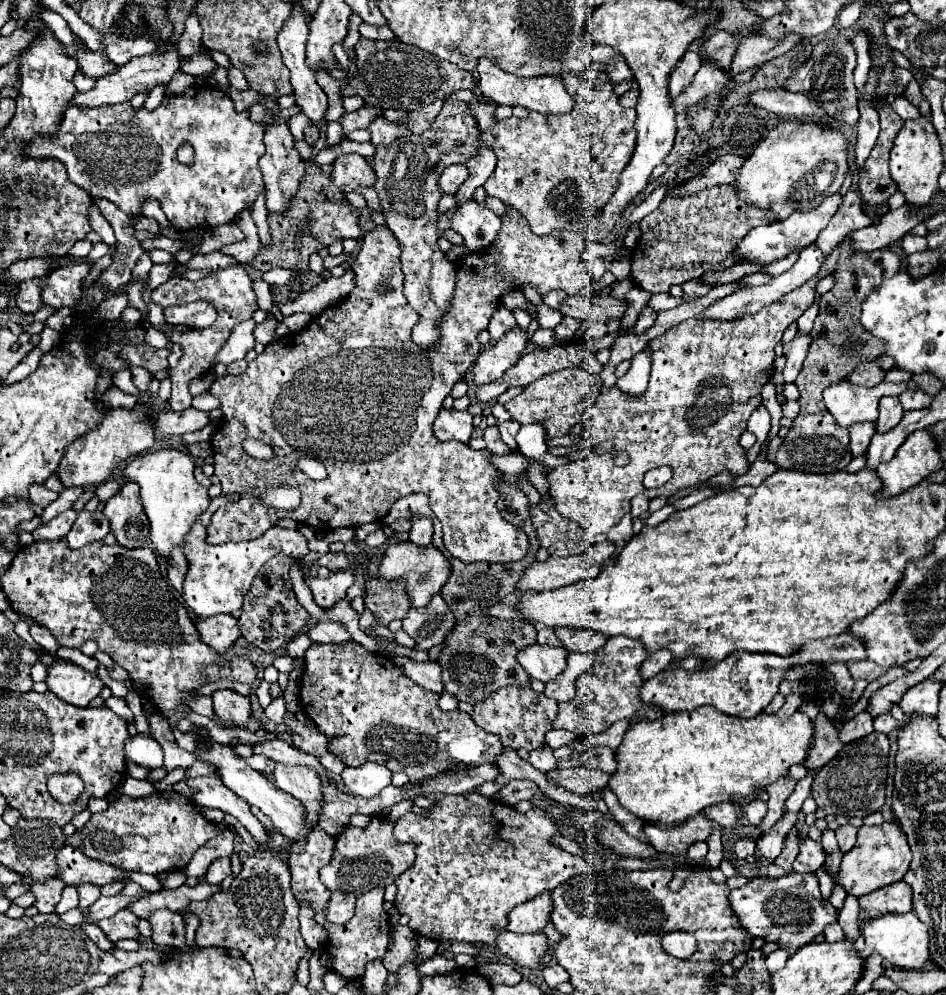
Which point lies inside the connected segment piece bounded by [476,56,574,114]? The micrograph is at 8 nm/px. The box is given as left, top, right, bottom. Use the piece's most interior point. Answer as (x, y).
(543, 93)

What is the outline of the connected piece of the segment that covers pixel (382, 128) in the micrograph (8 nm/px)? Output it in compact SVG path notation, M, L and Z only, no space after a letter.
M378 116L376 120L372 120L372 124L368 126L368 132L372 136L372 144L390 144L394 140L398 140L400 136L410 136L410 132L396 122L388 122L384 116Z

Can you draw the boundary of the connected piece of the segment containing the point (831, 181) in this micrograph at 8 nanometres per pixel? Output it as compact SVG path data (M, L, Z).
M786 120L770 130L766 140L732 172L736 180L730 186L740 200L768 208L774 212L776 220L784 220L792 212L808 212L820 206L836 193L836 186L841 188L849 170L847 148L847 139L836 129L822 128L814 122Z

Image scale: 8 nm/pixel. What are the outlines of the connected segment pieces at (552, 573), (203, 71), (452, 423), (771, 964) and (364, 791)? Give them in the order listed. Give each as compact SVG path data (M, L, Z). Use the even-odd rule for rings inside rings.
M576 554L564 558L550 556L546 562L532 562L524 570L524 576L518 580L516 588L522 592L542 592L552 588L562 588L578 580L596 578L598 574L600 568L596 560L592 560L588 554Z
M206 54L190 56L184 60L182 66L184 66L182 70L192 74L192 76L208 76L208 74L214 74L218 70L218 64L212 60L212 56L206 56Z
M440 410L434 420L434 436L438 440L460 440L468 442L474 432L472 414L458 410Z
M778 948L778 950L770 952L770 954L766 956L766 966L768 966L768 972L776 972L776 970L780 970L780 968L786 964L788 956L790 956L790 954L788 954L786 950L782 950L782 948Z
M368 762L358 768L346 768L340 774L340 782L344 790L362 798L376 796L382 788L390 784L390 780L392 780L392 772L376 762Z

